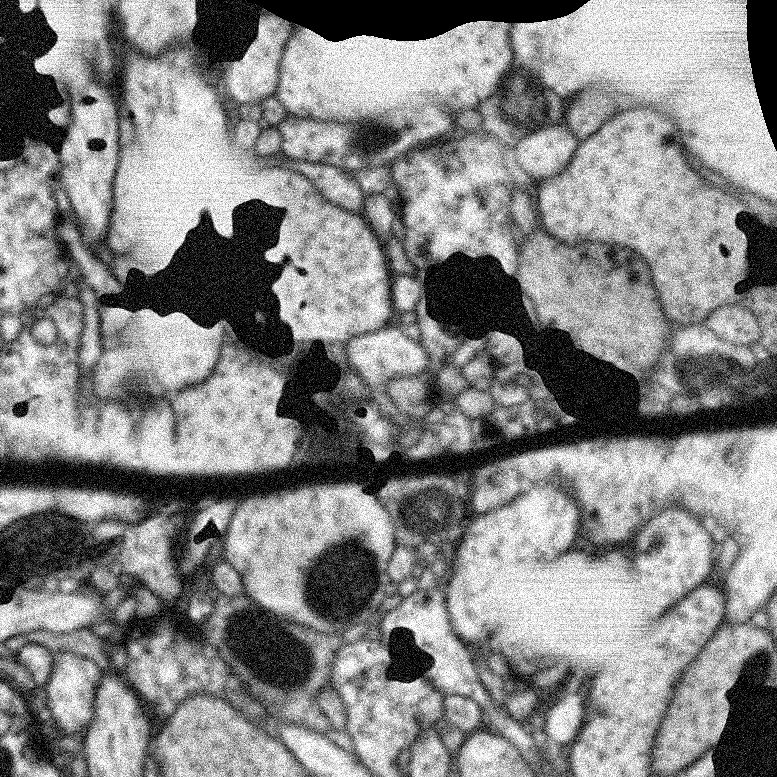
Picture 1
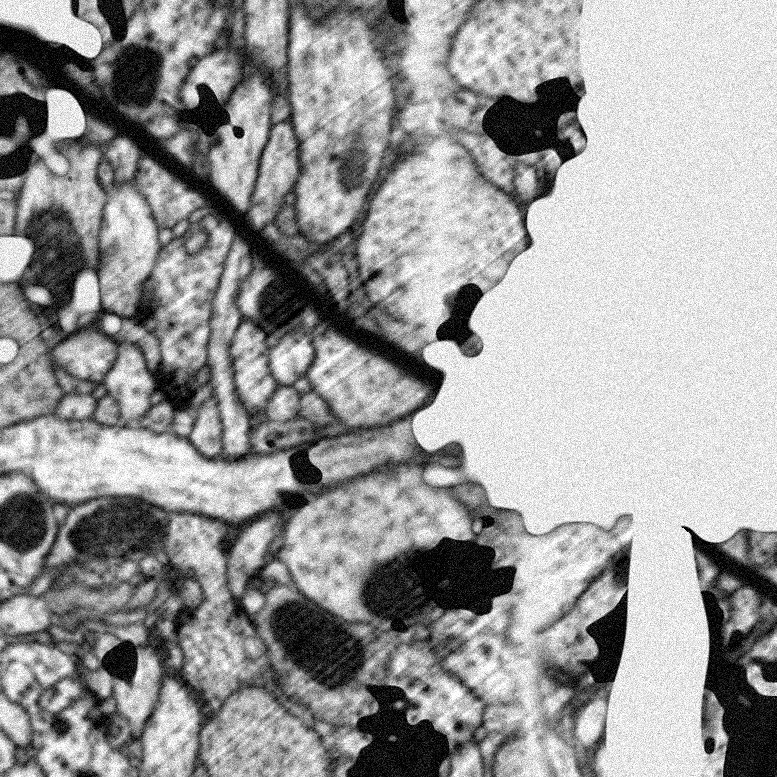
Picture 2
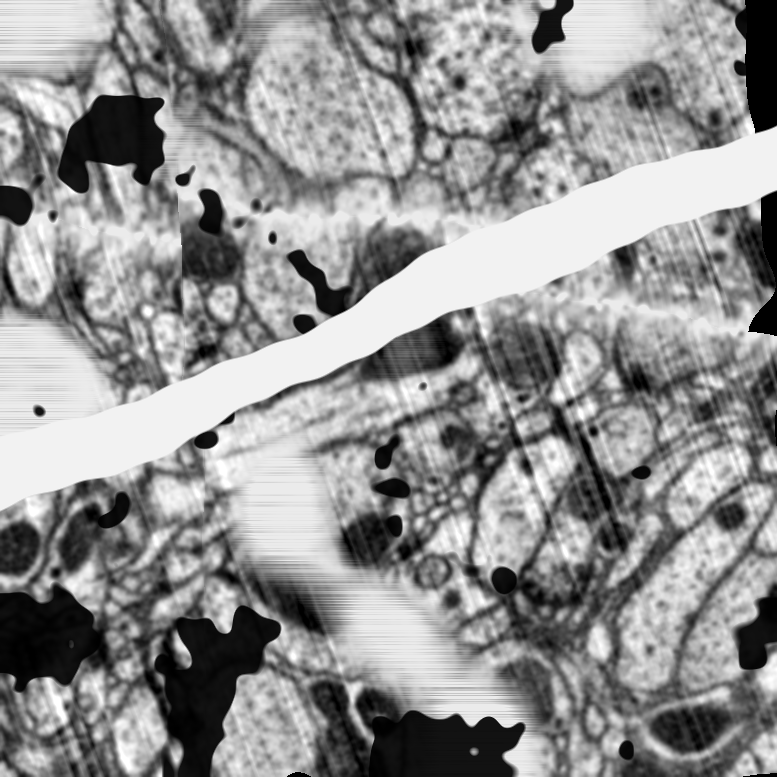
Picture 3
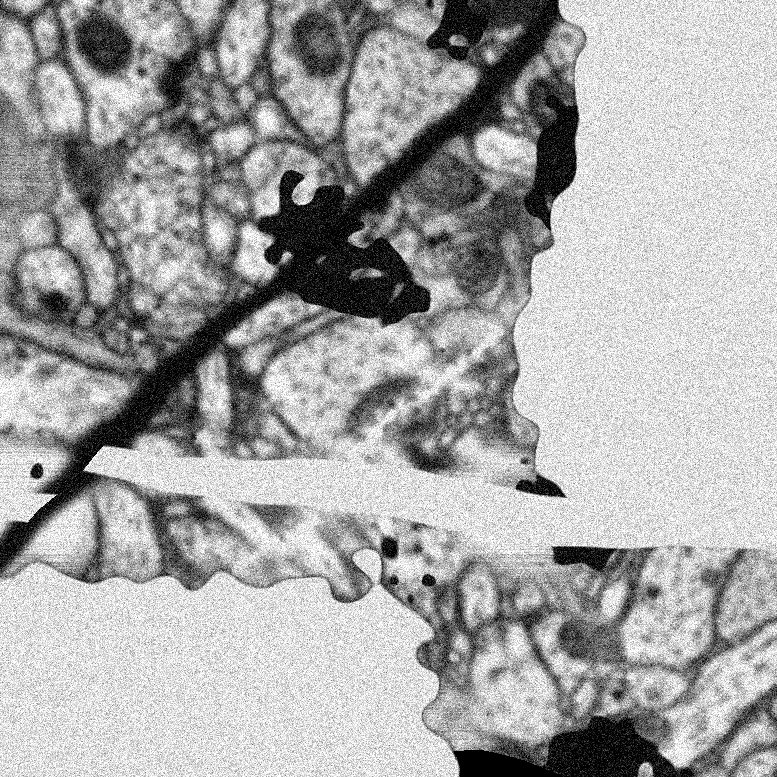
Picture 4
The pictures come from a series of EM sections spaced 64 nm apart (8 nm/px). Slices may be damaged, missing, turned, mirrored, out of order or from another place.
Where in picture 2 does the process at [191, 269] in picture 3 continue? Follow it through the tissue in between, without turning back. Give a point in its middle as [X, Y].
[273, 295]

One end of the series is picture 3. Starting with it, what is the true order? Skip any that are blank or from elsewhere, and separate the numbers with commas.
3, 2, 1, 4

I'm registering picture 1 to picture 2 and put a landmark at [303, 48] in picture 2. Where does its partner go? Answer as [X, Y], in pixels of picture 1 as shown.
[137, 72]

